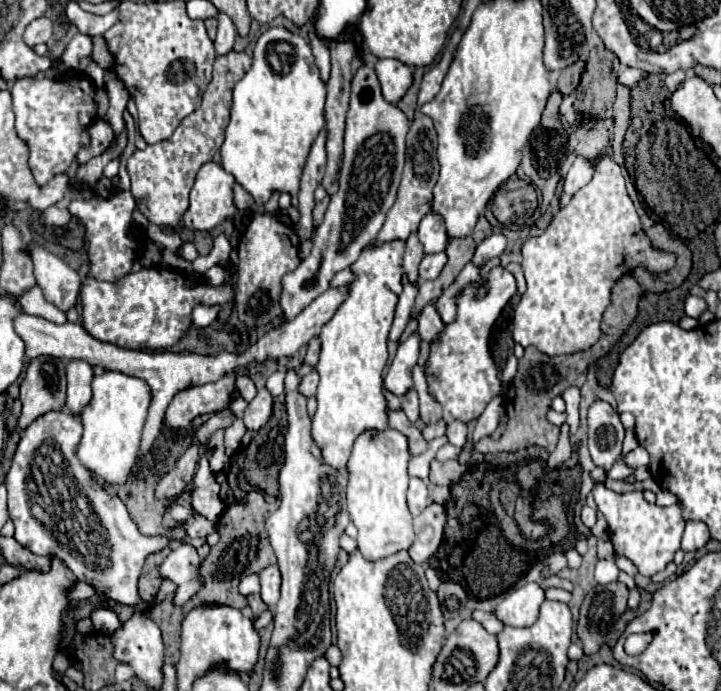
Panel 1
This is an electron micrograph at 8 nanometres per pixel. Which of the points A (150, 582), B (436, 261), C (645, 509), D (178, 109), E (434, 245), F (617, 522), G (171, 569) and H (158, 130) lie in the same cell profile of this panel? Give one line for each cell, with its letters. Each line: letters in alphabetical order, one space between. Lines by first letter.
A
B
C F
D H
E
G

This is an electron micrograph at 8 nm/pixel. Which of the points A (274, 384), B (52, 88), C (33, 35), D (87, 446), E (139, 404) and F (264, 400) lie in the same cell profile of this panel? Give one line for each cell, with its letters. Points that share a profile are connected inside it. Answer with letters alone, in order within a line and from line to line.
A
B
C
D E
F

